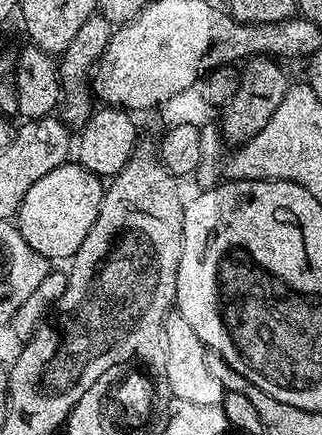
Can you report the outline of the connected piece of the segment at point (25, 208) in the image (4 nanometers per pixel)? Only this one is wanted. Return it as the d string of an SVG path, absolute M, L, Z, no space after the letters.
M77 161L61 163L56 169L44 173L32 189L24 197L16 216L18 232L46 259L69 261L84 245L84 237L88 229L92 229L92 221L96 221L96 213L100 213L100 201L104 183L101 178L83 167Z

